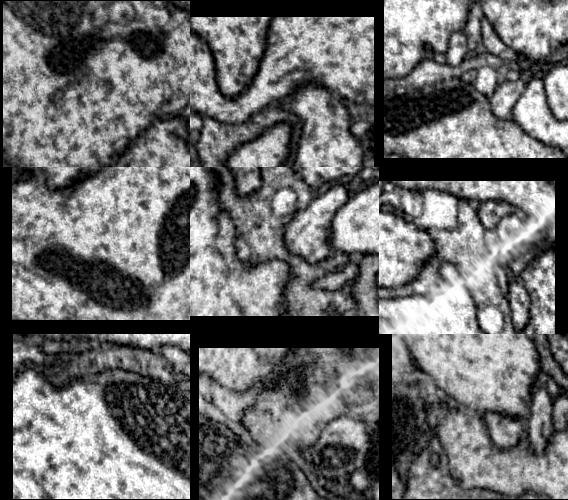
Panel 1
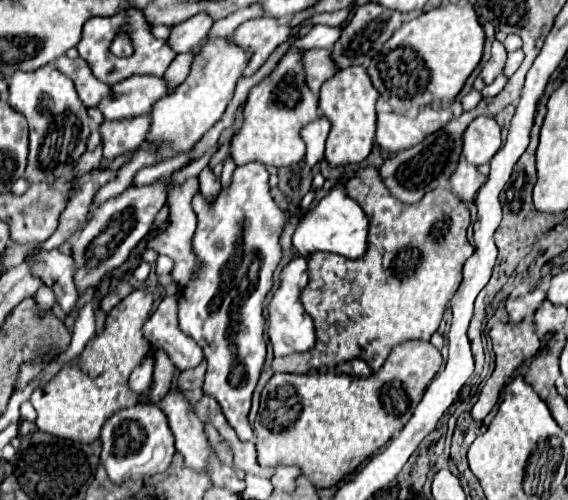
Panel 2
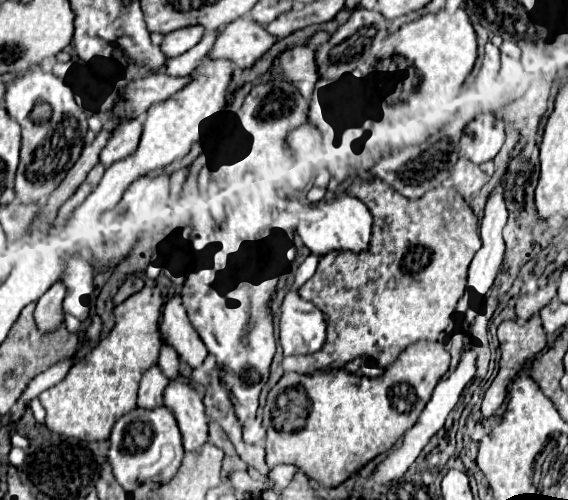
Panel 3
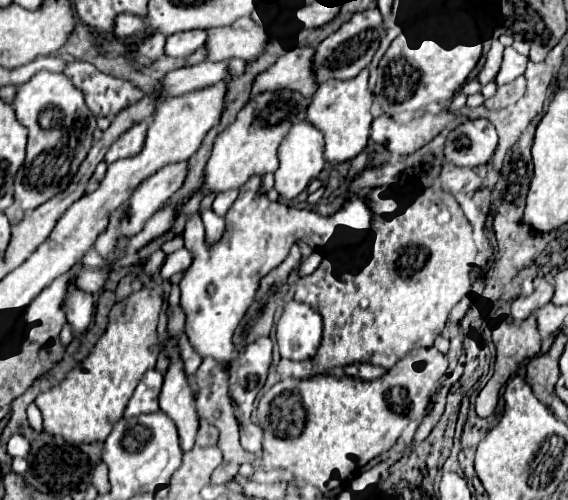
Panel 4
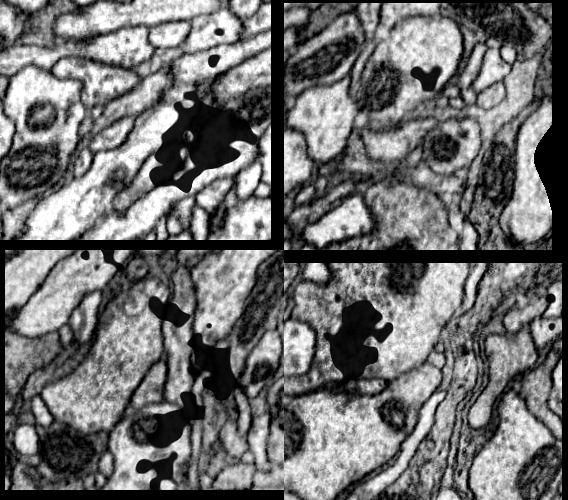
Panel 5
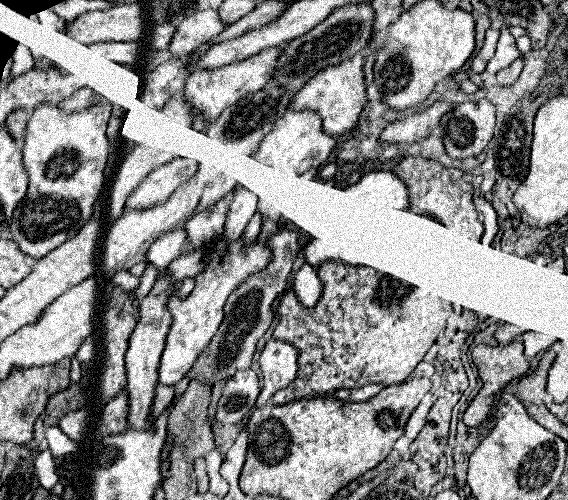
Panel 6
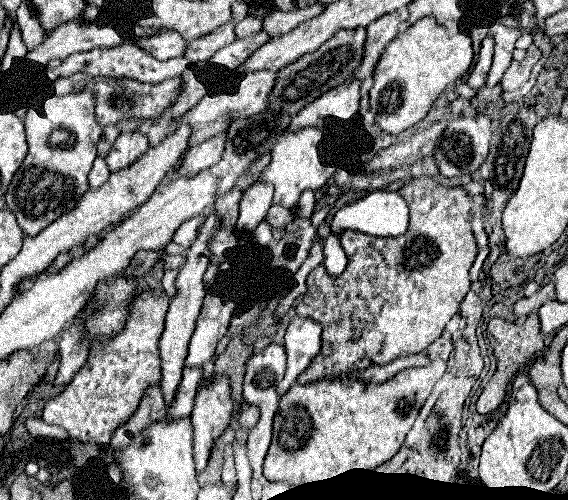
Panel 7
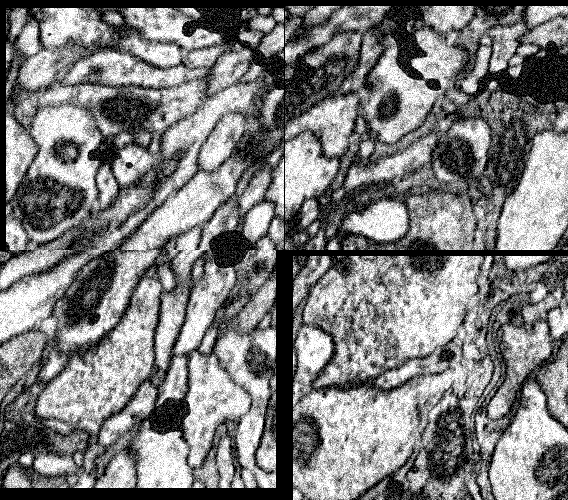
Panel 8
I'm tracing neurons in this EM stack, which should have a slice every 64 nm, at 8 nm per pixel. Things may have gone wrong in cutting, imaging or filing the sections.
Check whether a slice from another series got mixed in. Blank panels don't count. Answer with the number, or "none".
1

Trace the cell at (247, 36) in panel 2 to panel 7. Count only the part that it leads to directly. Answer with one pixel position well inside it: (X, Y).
(202, 49)

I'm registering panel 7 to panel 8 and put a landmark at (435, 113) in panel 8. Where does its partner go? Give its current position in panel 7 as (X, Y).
(434, 108)

